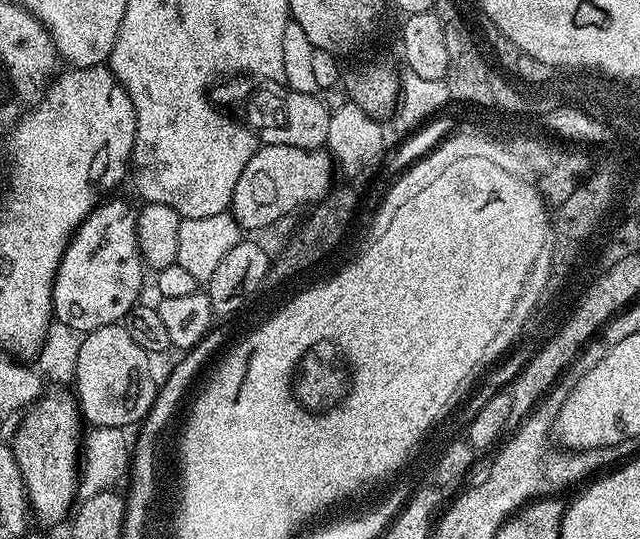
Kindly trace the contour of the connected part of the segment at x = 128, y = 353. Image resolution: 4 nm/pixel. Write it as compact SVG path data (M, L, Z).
M122 323L97 327L82 338L77 353L73 393L84 422L95 427L123 429L143 420L154 405L157 388L150 378L147 355L137 347L137 343L133 343L133 335L129 335Z

